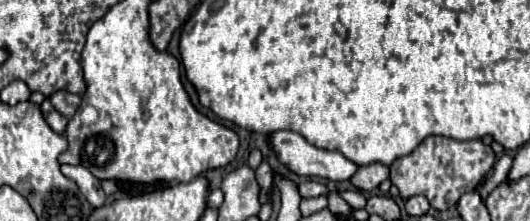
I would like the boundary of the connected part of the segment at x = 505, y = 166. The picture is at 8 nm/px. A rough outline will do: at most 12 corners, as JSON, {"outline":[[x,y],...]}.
{"outline":[[502,155],[490,177],[492,185],[500,185],[508,175],[512,157]]}

